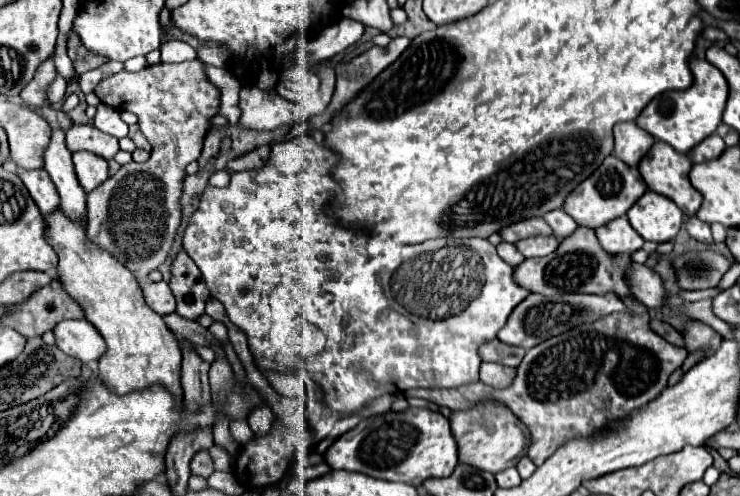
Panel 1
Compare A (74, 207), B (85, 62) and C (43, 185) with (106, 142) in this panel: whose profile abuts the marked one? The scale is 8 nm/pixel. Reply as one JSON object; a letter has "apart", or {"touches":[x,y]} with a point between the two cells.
{"A":{"touches":[66,143]},"B":"apart","C":"apart"}

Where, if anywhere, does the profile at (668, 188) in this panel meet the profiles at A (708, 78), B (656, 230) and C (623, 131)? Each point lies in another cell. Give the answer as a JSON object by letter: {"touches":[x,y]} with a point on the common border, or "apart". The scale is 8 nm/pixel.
{"A":{"touches":[671,146]},"B":{"touches":[670,200]},"C":{"touches":[646,153]}}

